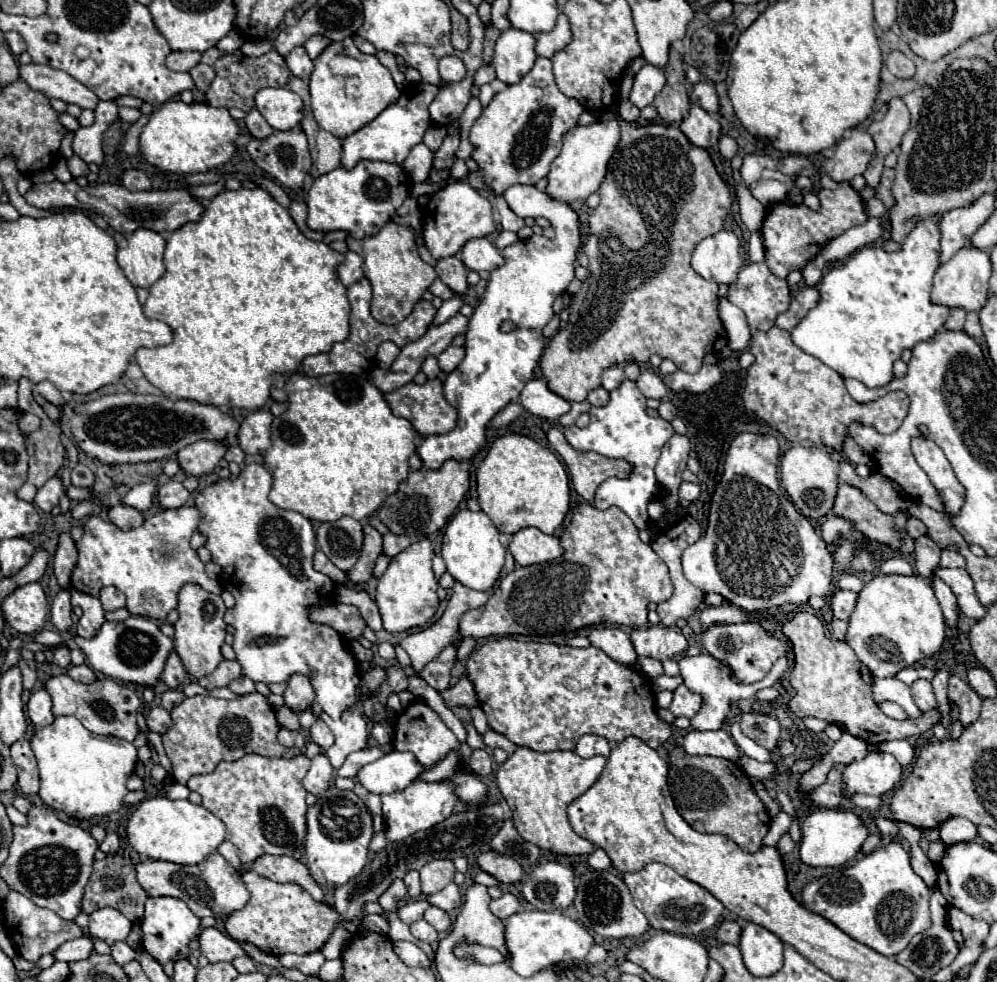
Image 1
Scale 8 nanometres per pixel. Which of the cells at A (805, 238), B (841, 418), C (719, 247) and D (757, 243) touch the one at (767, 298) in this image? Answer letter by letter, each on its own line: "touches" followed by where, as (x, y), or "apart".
A: touches (772, 271)
B: touches (764, 331)
C: touches (737, 273)
D: touches (755, 262)

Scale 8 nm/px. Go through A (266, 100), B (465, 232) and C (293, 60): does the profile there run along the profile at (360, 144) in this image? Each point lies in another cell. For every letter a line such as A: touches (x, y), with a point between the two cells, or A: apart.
A: apart
B: apart
C: apart

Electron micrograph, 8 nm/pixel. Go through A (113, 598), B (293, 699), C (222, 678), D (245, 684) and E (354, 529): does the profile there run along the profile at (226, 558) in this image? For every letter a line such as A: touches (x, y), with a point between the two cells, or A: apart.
A: apart
B: touches (309, 681)
C: touches (240, 664)
D: touches (249, 678)
E: touches (316, 537)

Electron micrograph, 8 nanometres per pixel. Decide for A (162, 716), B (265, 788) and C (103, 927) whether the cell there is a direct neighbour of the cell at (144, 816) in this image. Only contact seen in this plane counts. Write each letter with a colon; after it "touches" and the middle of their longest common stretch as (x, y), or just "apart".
A: apart
B: touches (217, 817)
C: apart

